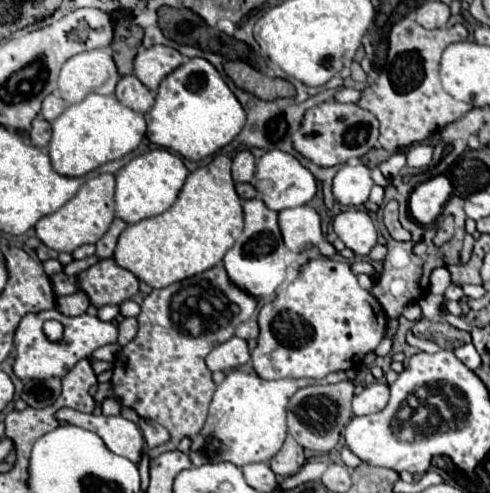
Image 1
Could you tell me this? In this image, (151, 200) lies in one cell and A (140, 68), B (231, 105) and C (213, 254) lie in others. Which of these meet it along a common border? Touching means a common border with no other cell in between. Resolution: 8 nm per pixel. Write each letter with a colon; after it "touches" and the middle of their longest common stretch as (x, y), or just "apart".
A: apart
B: touches (170, 151)
C: touches (164, 210)

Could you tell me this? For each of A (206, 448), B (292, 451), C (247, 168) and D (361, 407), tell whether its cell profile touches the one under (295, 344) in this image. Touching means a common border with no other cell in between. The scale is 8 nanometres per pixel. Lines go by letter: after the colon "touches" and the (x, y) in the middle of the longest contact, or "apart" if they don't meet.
A: touches (298, 376)
B: apart
C: apart
D: apart

